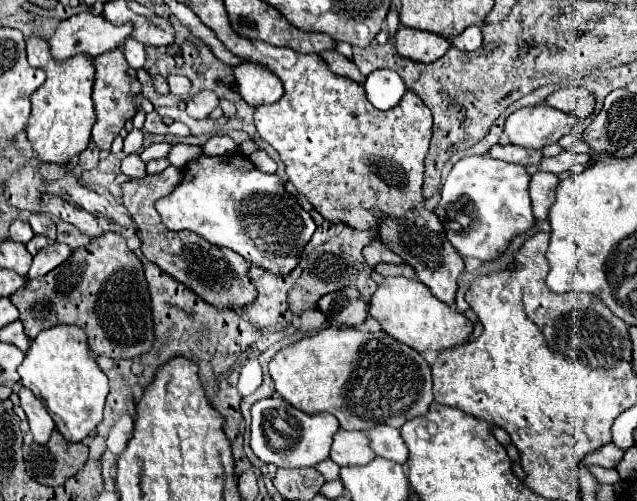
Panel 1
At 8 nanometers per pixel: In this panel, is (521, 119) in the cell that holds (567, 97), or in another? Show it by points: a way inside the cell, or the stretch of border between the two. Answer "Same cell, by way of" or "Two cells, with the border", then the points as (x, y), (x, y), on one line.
Two cells, with the border (544, 103), (552, 108), (556, 108), (556, 110), (573, 114), (576, 118), (579, 118), (580, 122)

